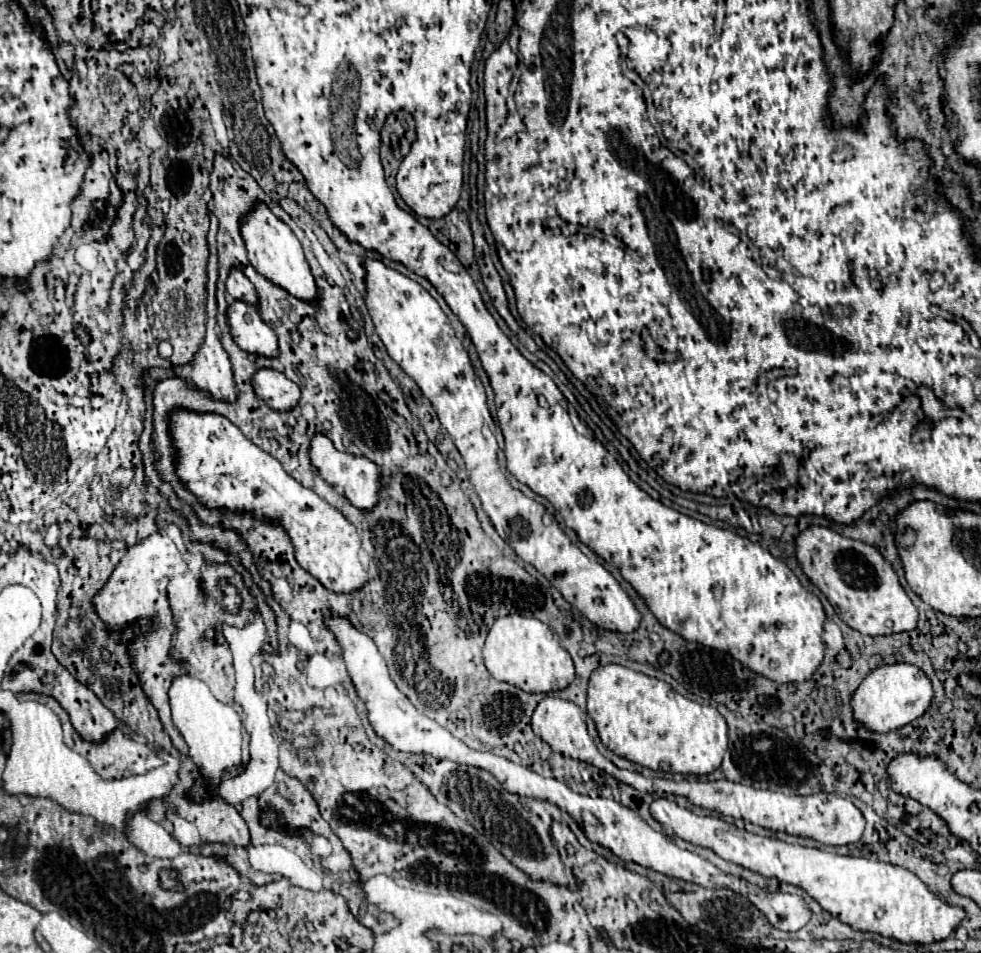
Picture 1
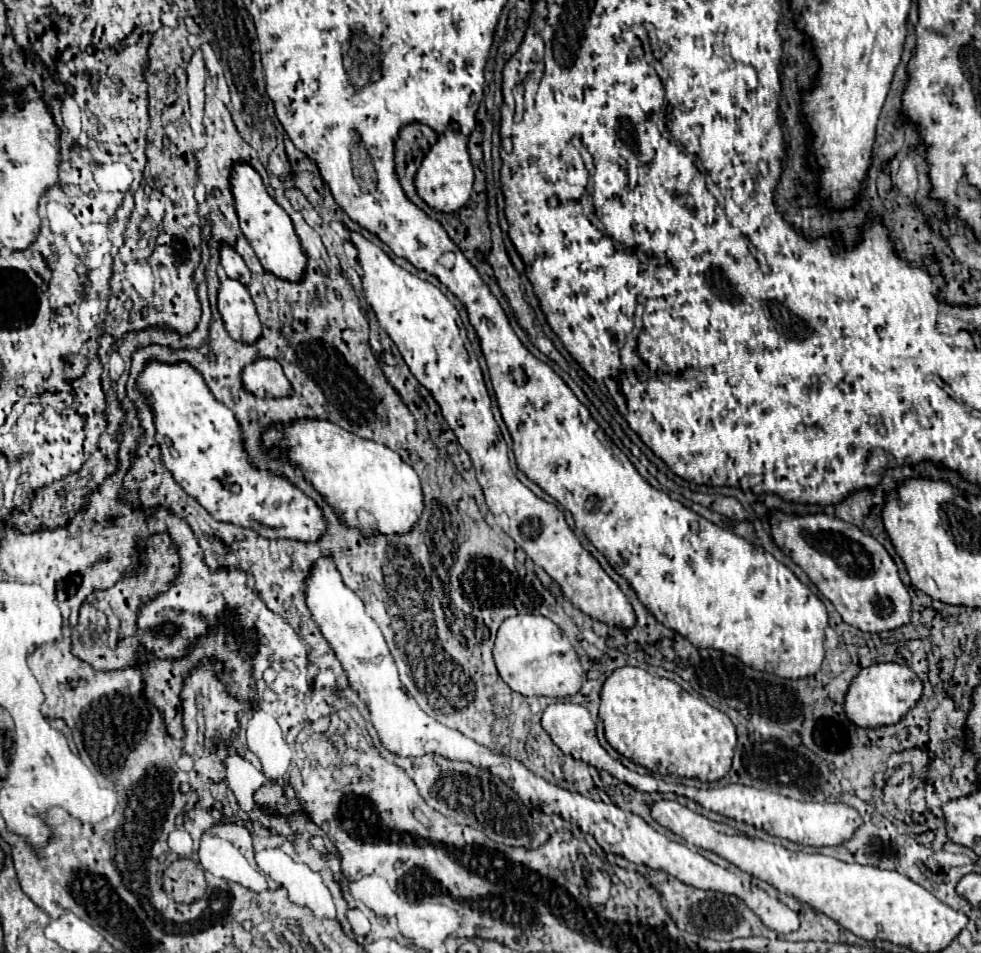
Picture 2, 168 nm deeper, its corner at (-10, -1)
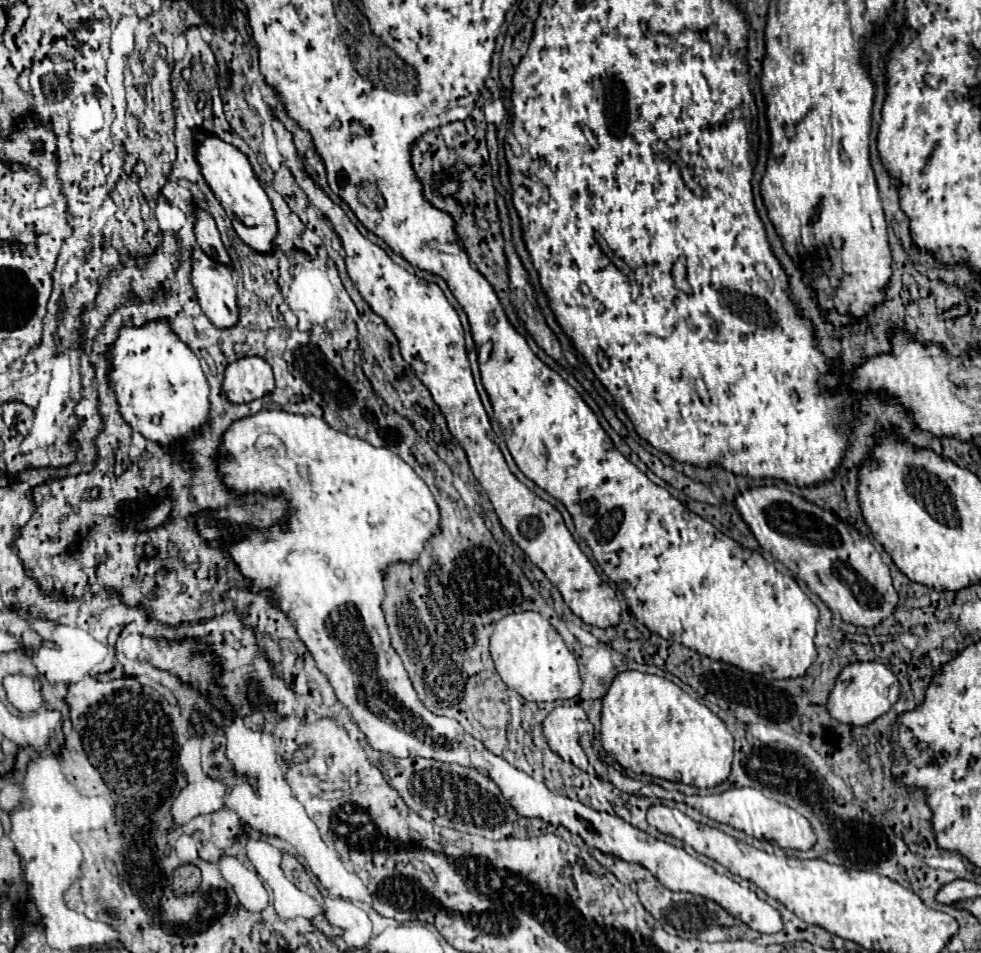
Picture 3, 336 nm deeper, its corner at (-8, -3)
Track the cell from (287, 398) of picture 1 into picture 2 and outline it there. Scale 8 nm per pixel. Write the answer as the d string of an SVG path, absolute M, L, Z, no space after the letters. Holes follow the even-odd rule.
M258 358L242 370L242 386L256 398L284 398L292 394L282 366L272 358Z

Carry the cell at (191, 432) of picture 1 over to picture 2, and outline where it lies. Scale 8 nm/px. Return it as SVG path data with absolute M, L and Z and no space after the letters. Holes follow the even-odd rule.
M146 362L136 388L154 414L156 442L166 468L186 494L196 498L216 520L252 528L264 538L292 538L310 542L324 534L320 508L272 472L254 470L240 446L240 426L232 410L214 398L202 374L188 362Z

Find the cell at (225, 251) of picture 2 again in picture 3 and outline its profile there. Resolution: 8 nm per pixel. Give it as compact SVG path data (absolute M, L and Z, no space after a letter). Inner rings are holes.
M196 210L196 216L198 216L198 222L196 222L196 240L200 244L200 248L212 258L212 260L218 260L220 264L226 264L228 268L232 268L232 260L224 248L224 242L220 238L220 232L216 228L216 222L214 218L204 212L204 210Z

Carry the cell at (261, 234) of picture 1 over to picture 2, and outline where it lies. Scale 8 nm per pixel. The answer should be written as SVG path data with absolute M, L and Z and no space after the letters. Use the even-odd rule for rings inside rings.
M236 162L232 166L230 178L232 178L230 190L234 196L234 206L236 206L240 230L244 232L250 246L254 248L260 264L264 266L264 270L276 274L278 278L288 278L290 282L298 282L300 274L304 274L306 258L304 258L304 252L300 250L300 242L296 238L292 220L282 210L282 206L278 206L274 202L274 198L270 198L260 174L250 164Z

